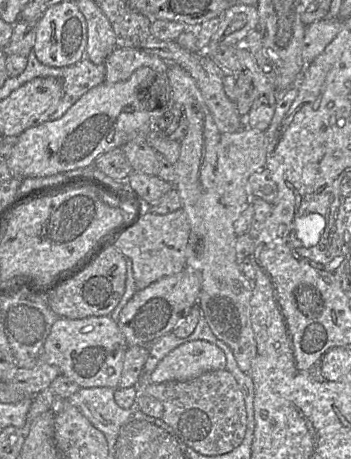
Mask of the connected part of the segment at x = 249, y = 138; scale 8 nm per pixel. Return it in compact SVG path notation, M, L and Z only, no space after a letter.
M168 63L167 76L173 101L183 108L188 124L174 165L172 185L179 193L181 209L186 212L190 223L187 247L192 247L196 255L191 270L202 275L197 304L212 333L231 349L239 368L249 373L257 353L251 321L253 281L244 276L237 263L234 223L251 204L248 179L254 172L265 168L269 139L264 131L248 126L234 133L221 133L188 72L175 63Z

